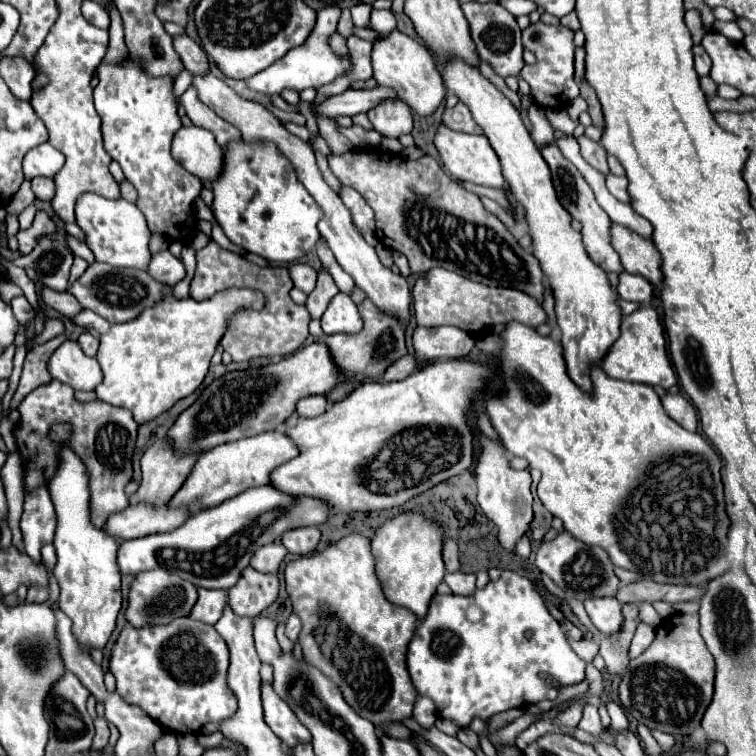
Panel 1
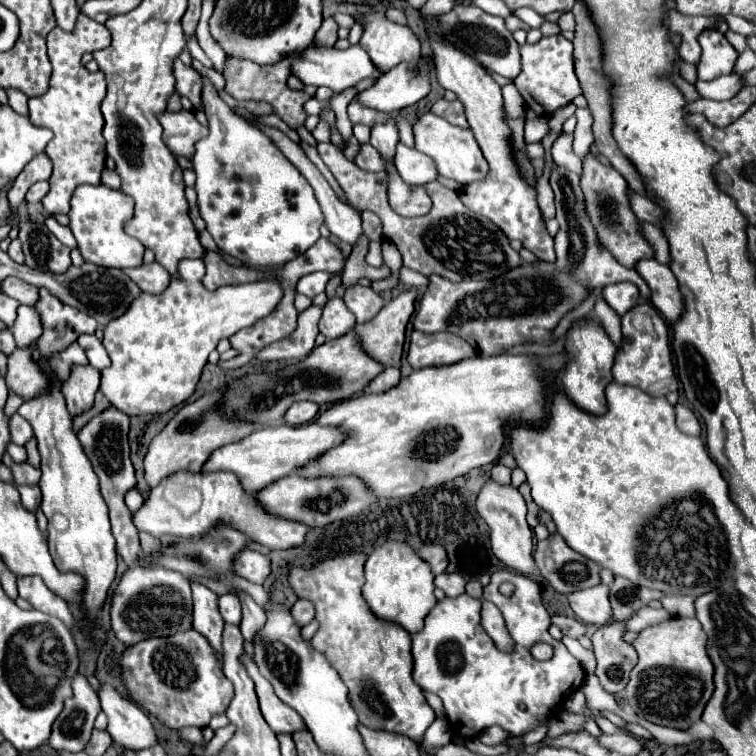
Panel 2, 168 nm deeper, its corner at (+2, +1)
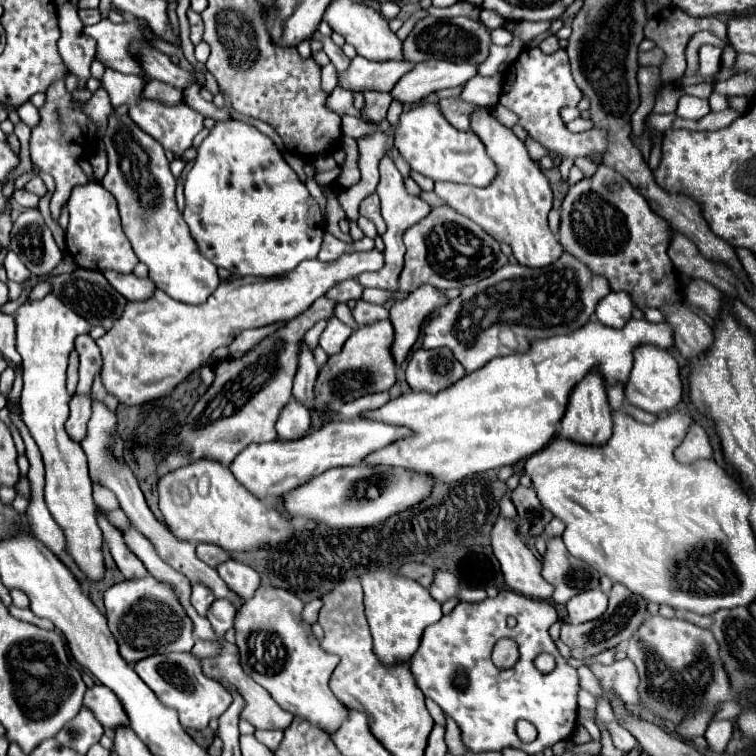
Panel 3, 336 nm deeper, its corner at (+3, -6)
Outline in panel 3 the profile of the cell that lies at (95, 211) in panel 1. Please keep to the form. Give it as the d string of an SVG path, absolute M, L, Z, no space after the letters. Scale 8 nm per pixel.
M89 181L87 185L75 187L71 191L67 209L69 209L67 249L79 267L101 271L101 273L103 271L121 271L121 273L133 271L139 259L129 247L129 239L125 239L119 211L117 211L117 199L109 191L105 191L103 185Z

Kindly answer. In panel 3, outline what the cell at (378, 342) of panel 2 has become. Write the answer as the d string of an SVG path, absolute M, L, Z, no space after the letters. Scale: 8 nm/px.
M429 285L419 287L417 291L409 293L401 301L395 301L395 305L389 311L391 313L389 319L395 329L395 339L391 345L395 365L401 365L405 361L409 349L415 345L423 319L445 303L447 303L447 299L441 295L441 291L437 291L435 287L429 287Z

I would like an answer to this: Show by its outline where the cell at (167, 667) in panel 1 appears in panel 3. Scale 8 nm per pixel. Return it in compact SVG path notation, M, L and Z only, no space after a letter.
M167 653L151 655L135 663L135 673L147 683L149 689L159 697L165 707L171 707L179 713L179 723L185 729L203 731L213 717L219 717L231 705L231 695L201 669L201 659L193 653Z

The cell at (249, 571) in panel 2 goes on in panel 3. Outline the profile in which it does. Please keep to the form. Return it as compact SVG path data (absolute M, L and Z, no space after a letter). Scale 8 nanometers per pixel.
M225 561L217 567L217 573L221 575L221 579L227 583L227 587L231 591L235 591L237 595L241 595L241 599L251 599L255 595L255 591L259 589L259 575L255 569L251 569L245 563L239 561Z

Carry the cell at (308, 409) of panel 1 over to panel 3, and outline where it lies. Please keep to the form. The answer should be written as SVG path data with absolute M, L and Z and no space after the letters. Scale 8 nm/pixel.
M291 401L289 405L283 407L279 421L275 425L279 439L299 439L301 435L307 433L309 427L311 427L309 409L297 401Z

